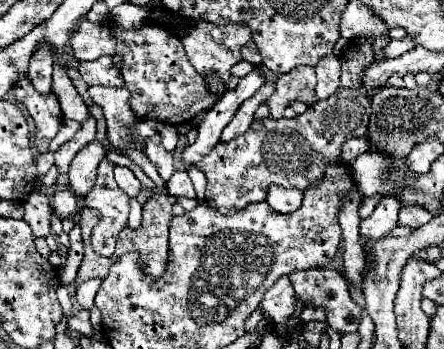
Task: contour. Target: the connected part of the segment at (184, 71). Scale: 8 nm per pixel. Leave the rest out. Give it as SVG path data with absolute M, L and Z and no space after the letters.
M81 20L77 24L77 30L71 38L73 56L77 60L93 60L103 54L117 54L121 56L123 68L123 80L131 92L131 108L141 120L159 120L163 124L185 124L201 110L213 108L213 104L219 100L217 96L211 96L205 88L205 80L197 70L193 70L183 42L177 38L177 34L167 32L165 28L147 22L145 26L137 30L125 30L113 22L93 24L89 20Z

